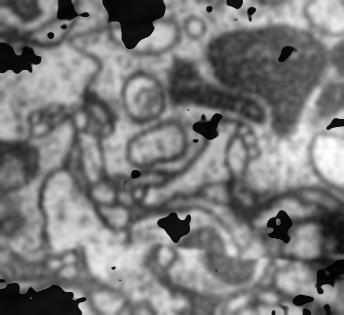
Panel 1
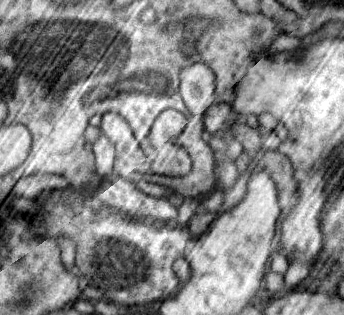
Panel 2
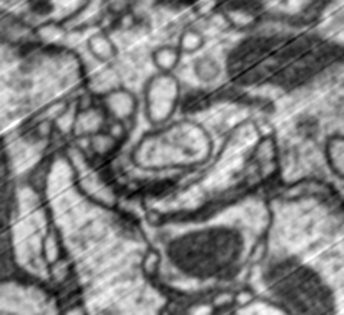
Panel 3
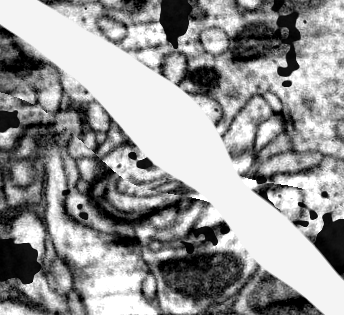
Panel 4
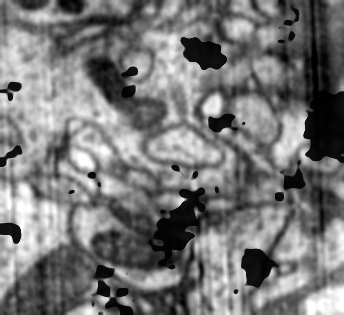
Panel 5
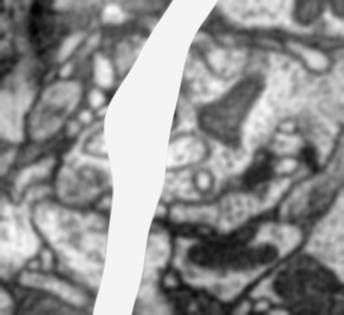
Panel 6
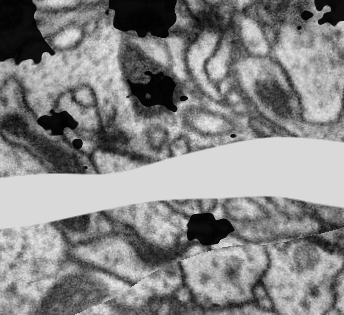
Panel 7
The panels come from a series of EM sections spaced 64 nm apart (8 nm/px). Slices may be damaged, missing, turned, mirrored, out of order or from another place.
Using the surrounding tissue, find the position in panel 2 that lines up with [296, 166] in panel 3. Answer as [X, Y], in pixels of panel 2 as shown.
[60, 156]

